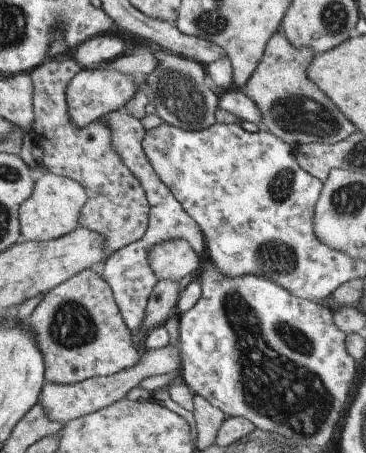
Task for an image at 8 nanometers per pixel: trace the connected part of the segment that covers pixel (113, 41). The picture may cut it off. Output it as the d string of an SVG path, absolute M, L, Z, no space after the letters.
M120 33L101 34L79 44L73 53L73 59L81 69L95 70L116 59L123 49L125 49L125 41Z

